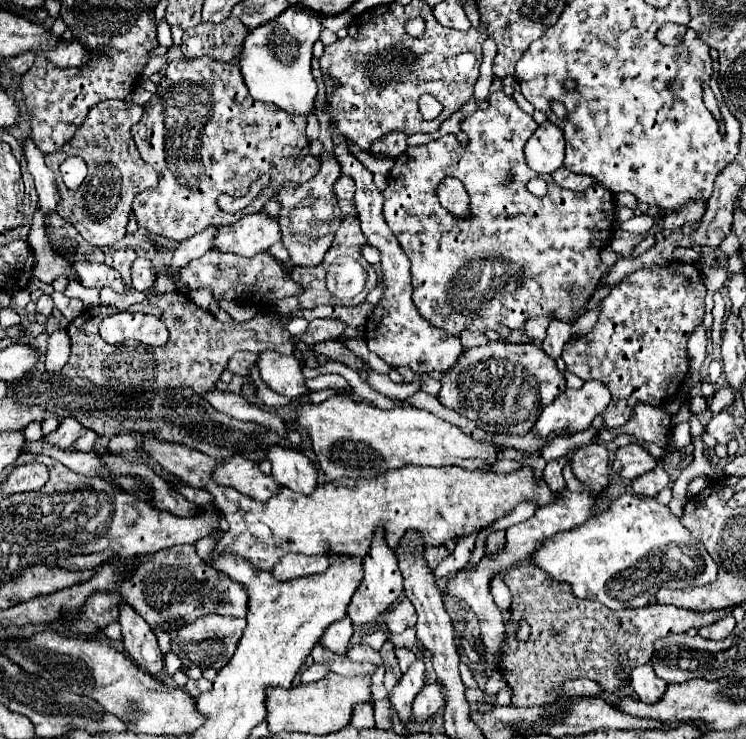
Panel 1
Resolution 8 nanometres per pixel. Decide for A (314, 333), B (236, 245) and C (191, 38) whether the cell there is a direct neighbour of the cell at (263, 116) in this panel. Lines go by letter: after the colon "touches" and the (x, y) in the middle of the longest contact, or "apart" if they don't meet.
A: apart
B: touches (226, 224)
C: touches (212, 58)

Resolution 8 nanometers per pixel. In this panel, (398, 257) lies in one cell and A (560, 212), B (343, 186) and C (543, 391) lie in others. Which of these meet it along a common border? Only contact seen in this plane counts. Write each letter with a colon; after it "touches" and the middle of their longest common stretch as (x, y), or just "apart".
A: touches (410, 273)
B: touches (353, 181)
C: touches (455, 362)

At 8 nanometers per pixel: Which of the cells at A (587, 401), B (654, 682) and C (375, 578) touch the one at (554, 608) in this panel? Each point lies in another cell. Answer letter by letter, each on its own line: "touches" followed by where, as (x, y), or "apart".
A: apart
B: touches (634, 668)
C: apart

